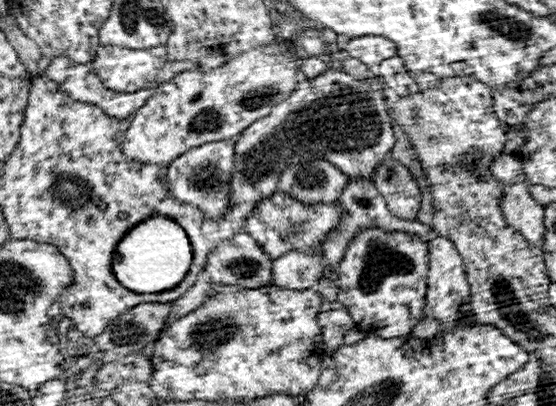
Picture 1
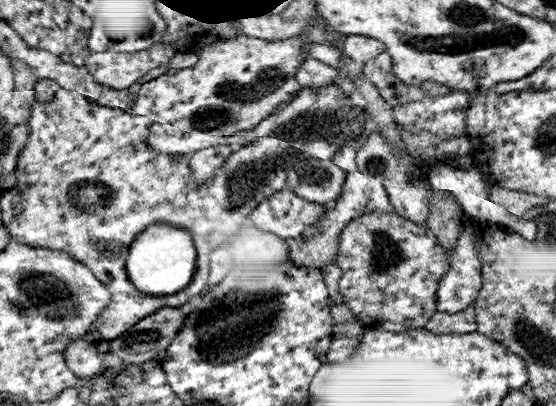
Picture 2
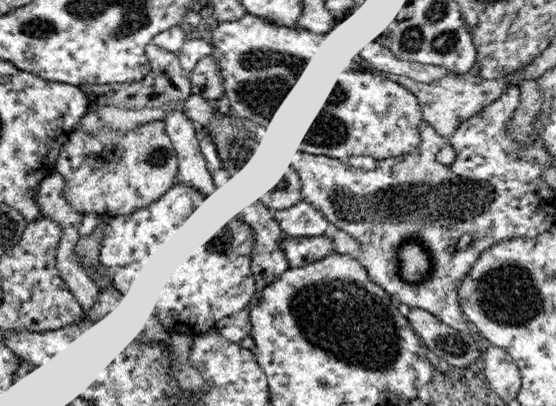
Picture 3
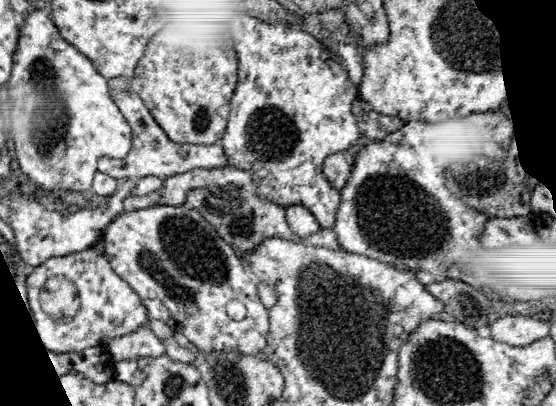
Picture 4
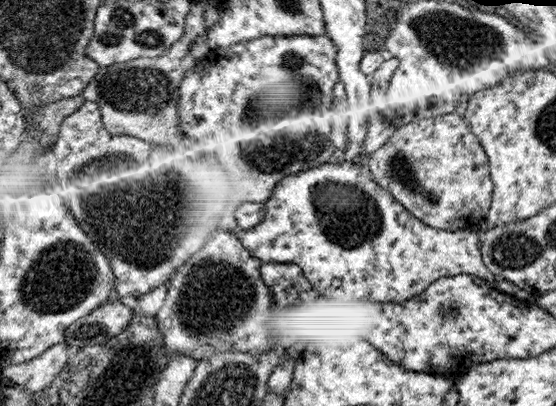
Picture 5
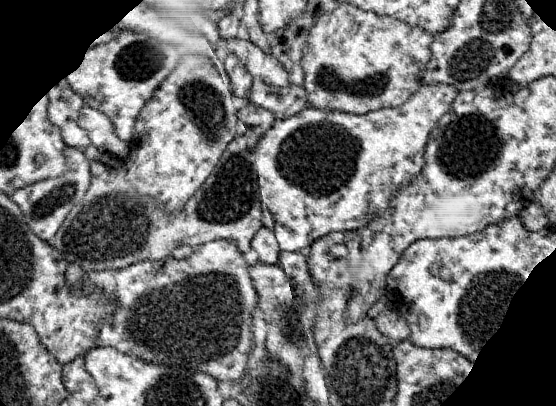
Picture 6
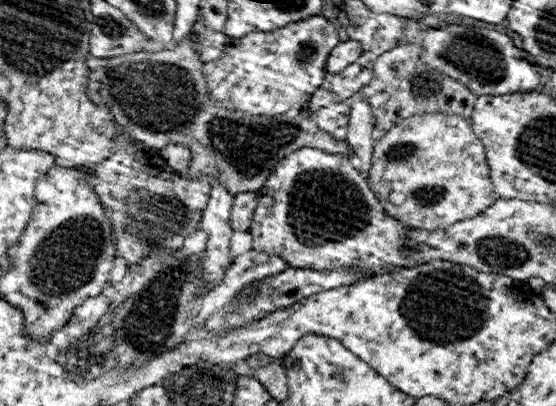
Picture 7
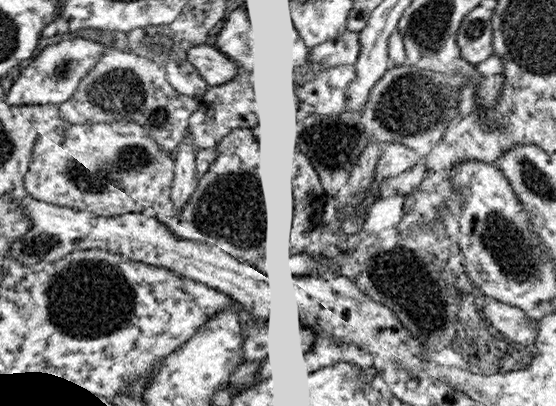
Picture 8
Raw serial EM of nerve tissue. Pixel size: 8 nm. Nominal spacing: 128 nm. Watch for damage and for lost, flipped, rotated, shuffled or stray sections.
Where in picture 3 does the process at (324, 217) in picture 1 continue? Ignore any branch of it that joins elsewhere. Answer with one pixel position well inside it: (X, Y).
(303, 220)

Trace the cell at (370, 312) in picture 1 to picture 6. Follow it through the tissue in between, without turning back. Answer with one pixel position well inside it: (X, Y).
(316, 173)

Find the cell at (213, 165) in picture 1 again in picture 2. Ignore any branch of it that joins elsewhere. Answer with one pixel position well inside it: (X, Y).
(205, 164)

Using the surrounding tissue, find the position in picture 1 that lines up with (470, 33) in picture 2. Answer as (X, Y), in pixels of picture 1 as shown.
(470, 35)

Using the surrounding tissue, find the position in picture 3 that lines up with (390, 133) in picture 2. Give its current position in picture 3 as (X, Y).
(141, 126)

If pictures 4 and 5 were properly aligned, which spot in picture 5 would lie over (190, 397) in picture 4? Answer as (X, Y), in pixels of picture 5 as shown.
(134, 49)

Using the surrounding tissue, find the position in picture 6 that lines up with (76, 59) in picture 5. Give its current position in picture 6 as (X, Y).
(34, 244)

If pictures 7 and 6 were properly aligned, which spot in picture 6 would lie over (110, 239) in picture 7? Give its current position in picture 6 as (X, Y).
(188, 359)

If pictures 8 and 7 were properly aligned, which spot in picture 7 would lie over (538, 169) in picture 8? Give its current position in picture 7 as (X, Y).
(36, 162)

